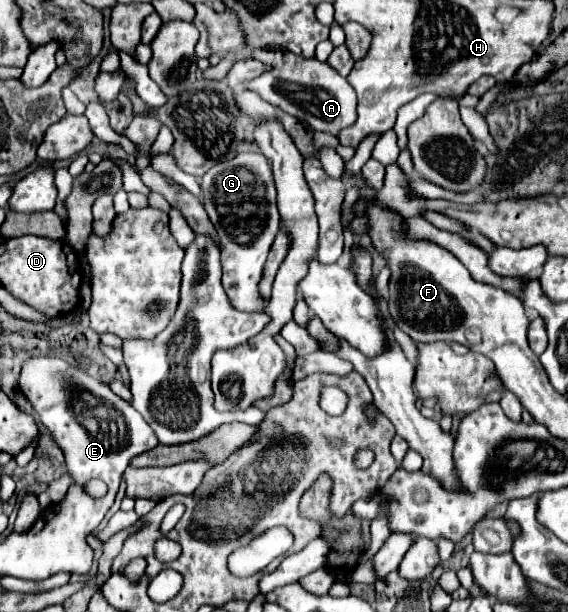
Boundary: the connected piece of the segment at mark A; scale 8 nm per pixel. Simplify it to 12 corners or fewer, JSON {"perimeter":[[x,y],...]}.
{"perimeter":[[280,48],[242,84],[316,132],[354,124],[354,88]]}

